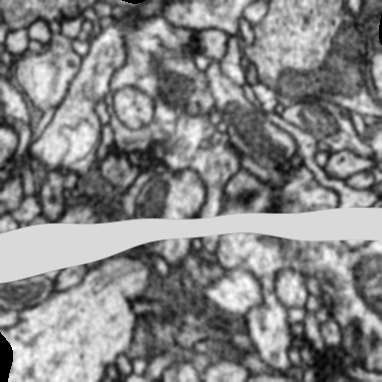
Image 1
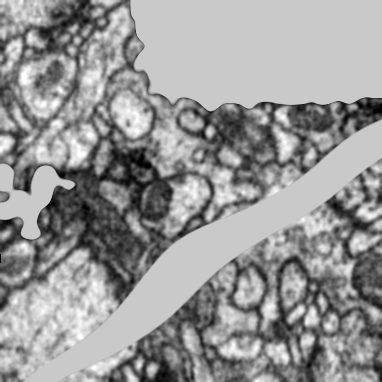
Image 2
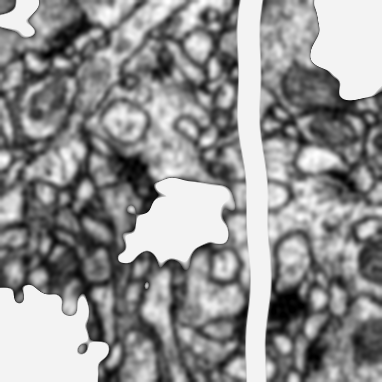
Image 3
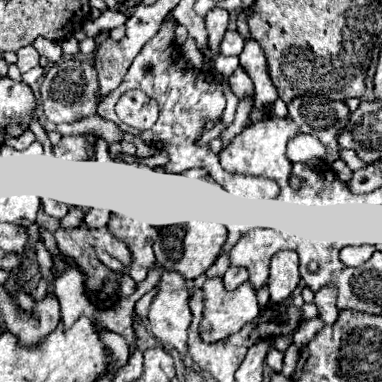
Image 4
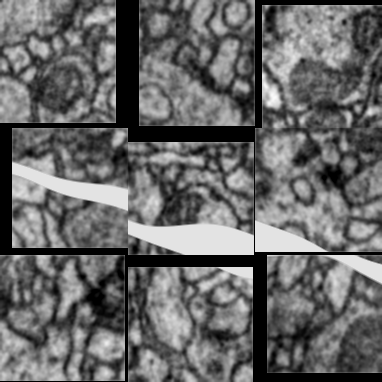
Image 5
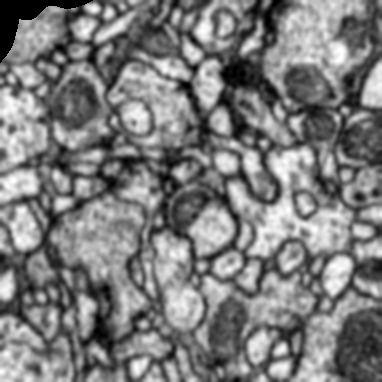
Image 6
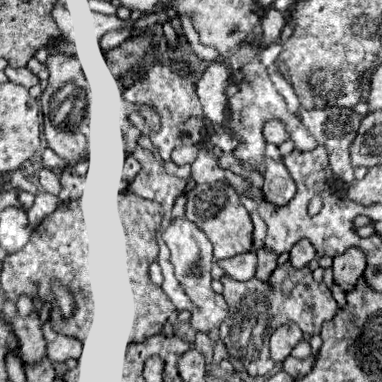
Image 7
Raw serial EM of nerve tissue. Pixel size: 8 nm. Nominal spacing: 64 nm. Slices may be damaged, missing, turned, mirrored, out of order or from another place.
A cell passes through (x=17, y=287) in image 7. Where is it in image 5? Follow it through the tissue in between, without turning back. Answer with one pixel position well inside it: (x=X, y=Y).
(x=114, y=230)

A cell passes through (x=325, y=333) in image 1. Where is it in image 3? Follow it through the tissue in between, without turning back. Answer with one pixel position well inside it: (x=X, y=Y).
(x=338, y=307)

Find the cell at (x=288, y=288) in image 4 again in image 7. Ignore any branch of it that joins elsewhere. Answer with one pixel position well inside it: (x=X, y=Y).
(x=303, y=254)

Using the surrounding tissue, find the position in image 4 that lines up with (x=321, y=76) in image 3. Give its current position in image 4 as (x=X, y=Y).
(x=321, y=60)

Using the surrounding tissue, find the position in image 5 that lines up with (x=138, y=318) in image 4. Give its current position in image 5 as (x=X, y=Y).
(x=136, y=311)

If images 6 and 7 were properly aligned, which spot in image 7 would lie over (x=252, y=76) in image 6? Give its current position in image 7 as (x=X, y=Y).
(x=261, y=76)

